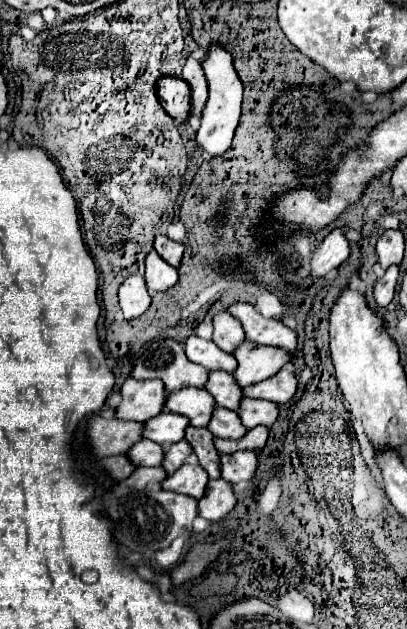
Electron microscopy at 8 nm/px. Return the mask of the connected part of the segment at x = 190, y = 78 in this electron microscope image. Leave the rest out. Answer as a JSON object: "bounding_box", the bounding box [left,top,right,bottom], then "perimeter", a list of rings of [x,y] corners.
{"bounding_box":[181,58,207,116],"perimeter":[[[187,58],[181,78],[191,86],[191,116],[201,116],[203,104],[207,104],[207,80],[201,64],[195,58]]]}

